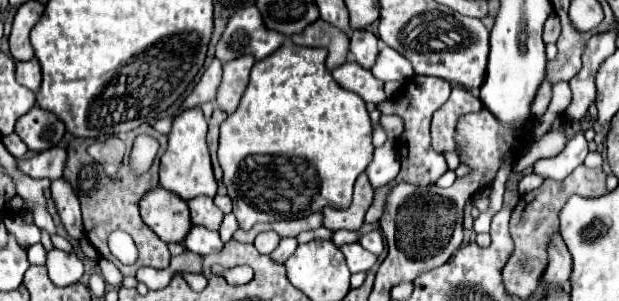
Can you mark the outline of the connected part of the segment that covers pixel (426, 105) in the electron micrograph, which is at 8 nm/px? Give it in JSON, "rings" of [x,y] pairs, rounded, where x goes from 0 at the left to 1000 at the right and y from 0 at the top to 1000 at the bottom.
{"rings":[[[669,252],[656,272],[656,292],[640,312],[637,326],[624,332],[620,346],[614,346],[614,372],[617,379],[643,379],[653,392],[653,439],[646,452],[646,512],[649,512],[649,565],[646,578],[637,591],[637,611],[656,598],[675,618],[688,618],[688,611],[701,611],[721,565],[721,532],[714,512],[701,505],[698,478],[695,478],[695,392],[698,379],[724,332],[727,319],[727,272],[721,272],[717,259],[704,259],[704,252]]]}

